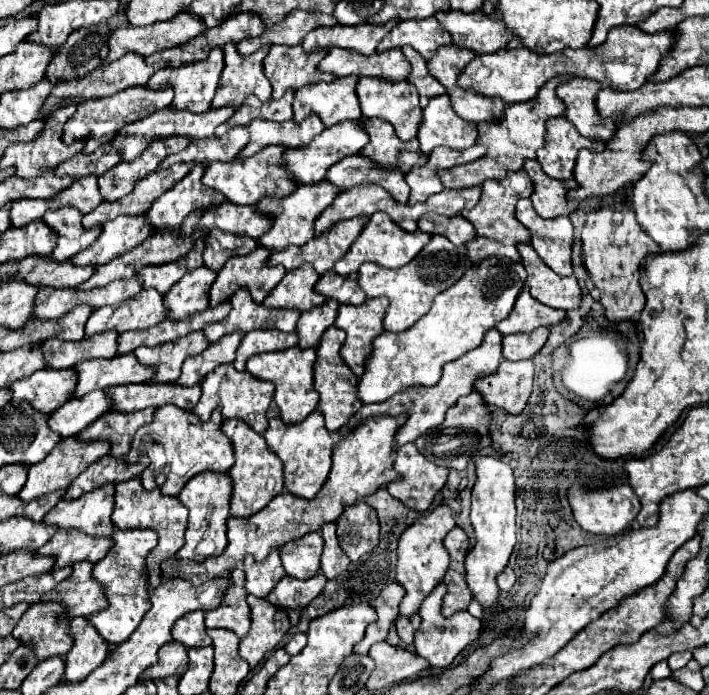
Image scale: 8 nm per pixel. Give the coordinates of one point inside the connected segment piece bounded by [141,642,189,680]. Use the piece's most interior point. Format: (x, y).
(173, 659)

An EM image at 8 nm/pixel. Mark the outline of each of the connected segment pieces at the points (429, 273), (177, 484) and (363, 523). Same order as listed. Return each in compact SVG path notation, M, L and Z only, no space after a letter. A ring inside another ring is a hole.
M433 236L431 242L421 250L421 254L409 262L407 266L399 270L387 270L379 268L373 262L367 262L359 268L359 286L365 290L367 296L385 296L389 298L389 304L383 320L385 331L403 332L411 328L421 316L425 316L431 308L433 298L451 288L455 280L459 280L467 270L465 256L459 252L457 246L453 246L445 236Z
M173 404L161 406L155 412L155 420L147 426L143 426L143 436L141 436L141 452L145 452L151 460L151 464L143 470L141 482L147 490L151 490L151 476L155 472L165 474L165 484L161 486L161 492L165 496L177 496L181 488L195 476L205 470L213 472L229 472L229 468L235 464L233 458L233 444L231 440L221 432L223 416L221 416L221 406L217 406L207 422L199 420L193 412L185 412ZM183 468L183 474L181 470Z
M365 502L345 506L345 512L337 518L337 536L343 552L357 562L379 544L377 512Z

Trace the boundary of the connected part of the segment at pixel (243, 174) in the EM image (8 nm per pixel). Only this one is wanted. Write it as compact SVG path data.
M265 146L261 152L249 156L249 158L233 158L229 162L213 162L207 166L203 184L219 190L229 202L235 204L257 204L263 196L275 196L285 198L293 190L297 190L297 180L293 180L293 174L285 168L283 158L285 146Z

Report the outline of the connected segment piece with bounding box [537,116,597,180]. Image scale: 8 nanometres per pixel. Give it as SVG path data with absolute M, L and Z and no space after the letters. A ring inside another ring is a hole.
M565 116L553 118L547 124L545 146L537 152L537 160L549 176L557 180L569 180L573 178L577 150L589 146L591 142L597 140L583 138Z

